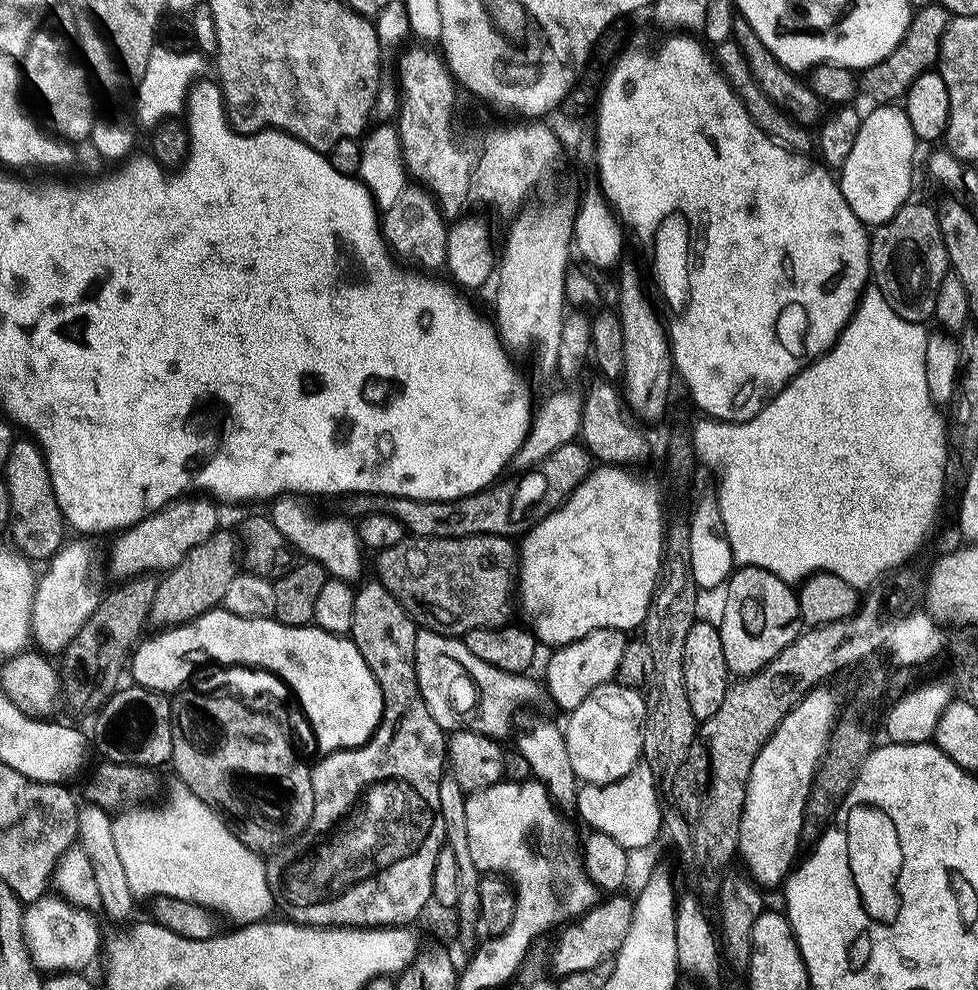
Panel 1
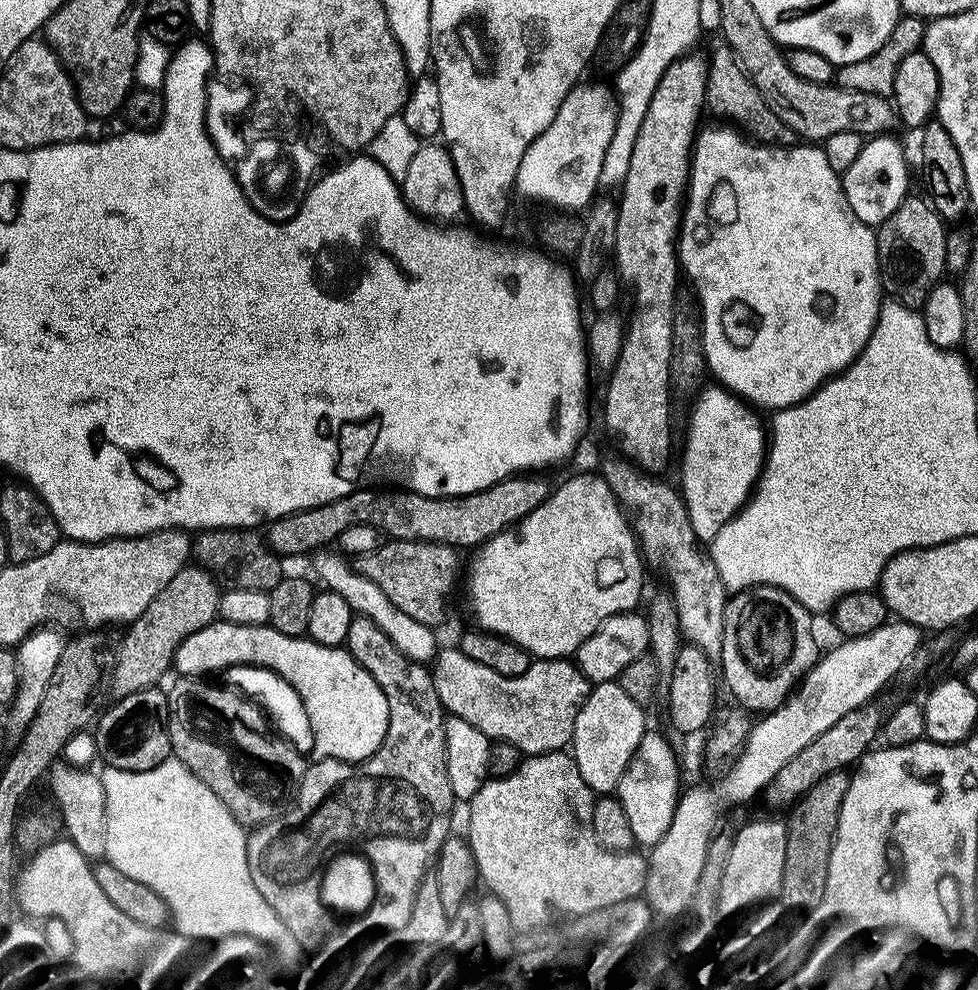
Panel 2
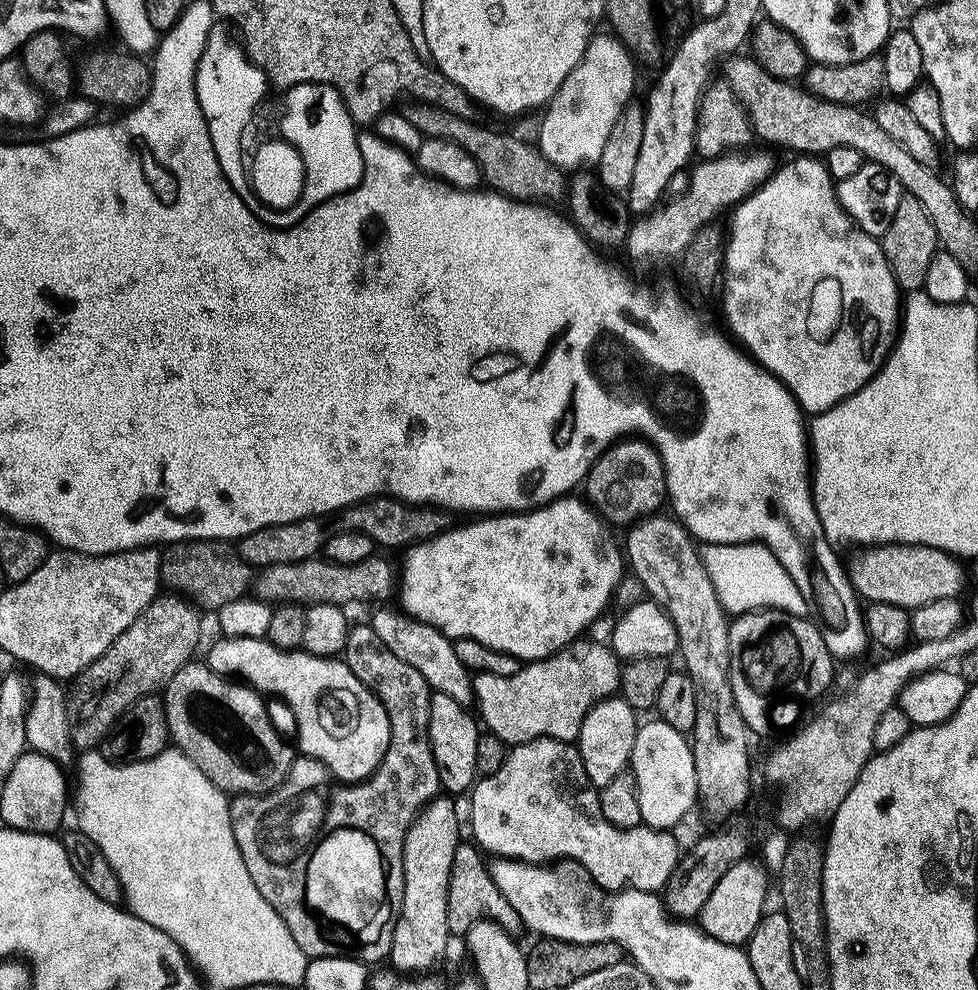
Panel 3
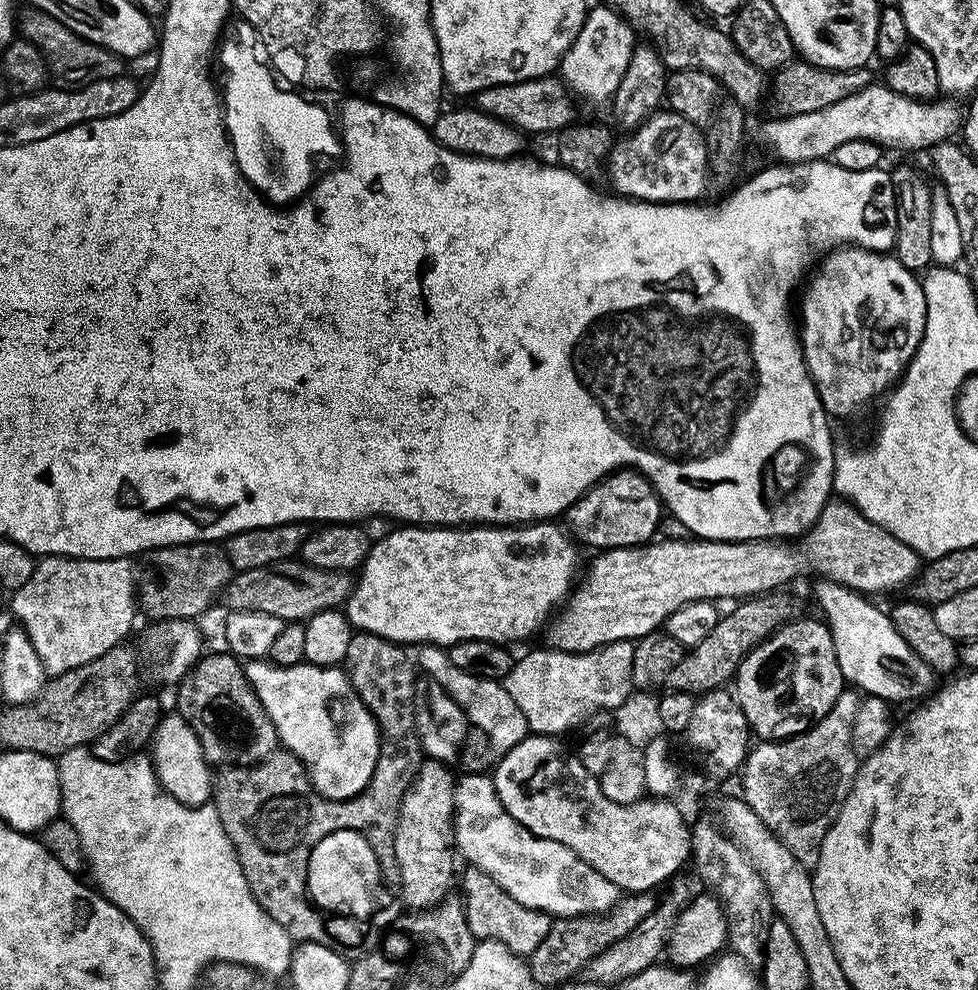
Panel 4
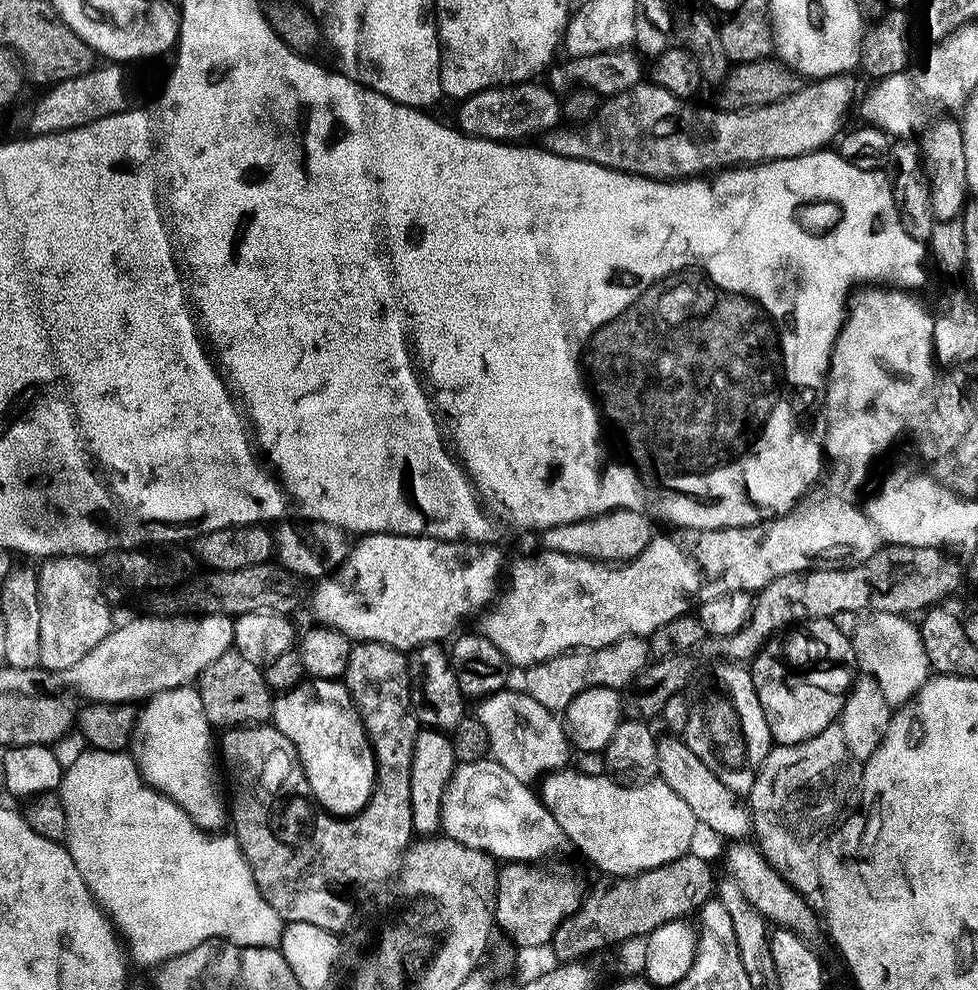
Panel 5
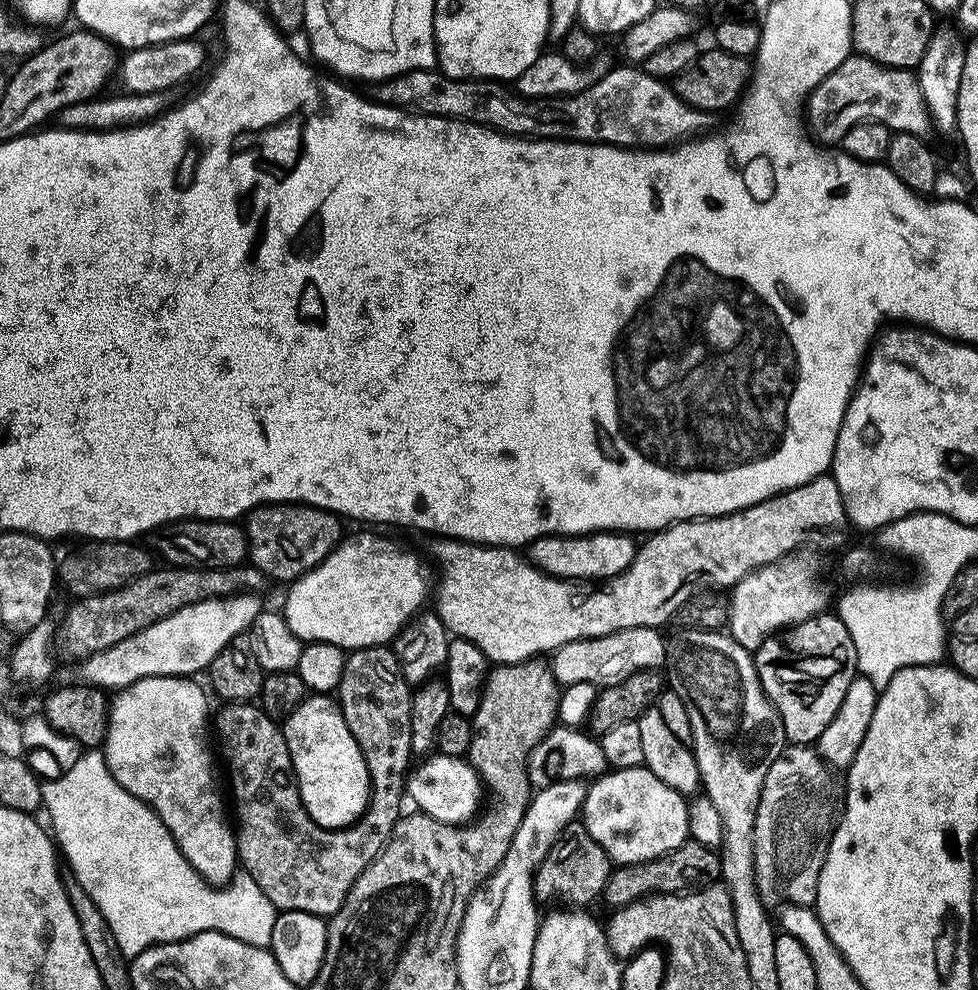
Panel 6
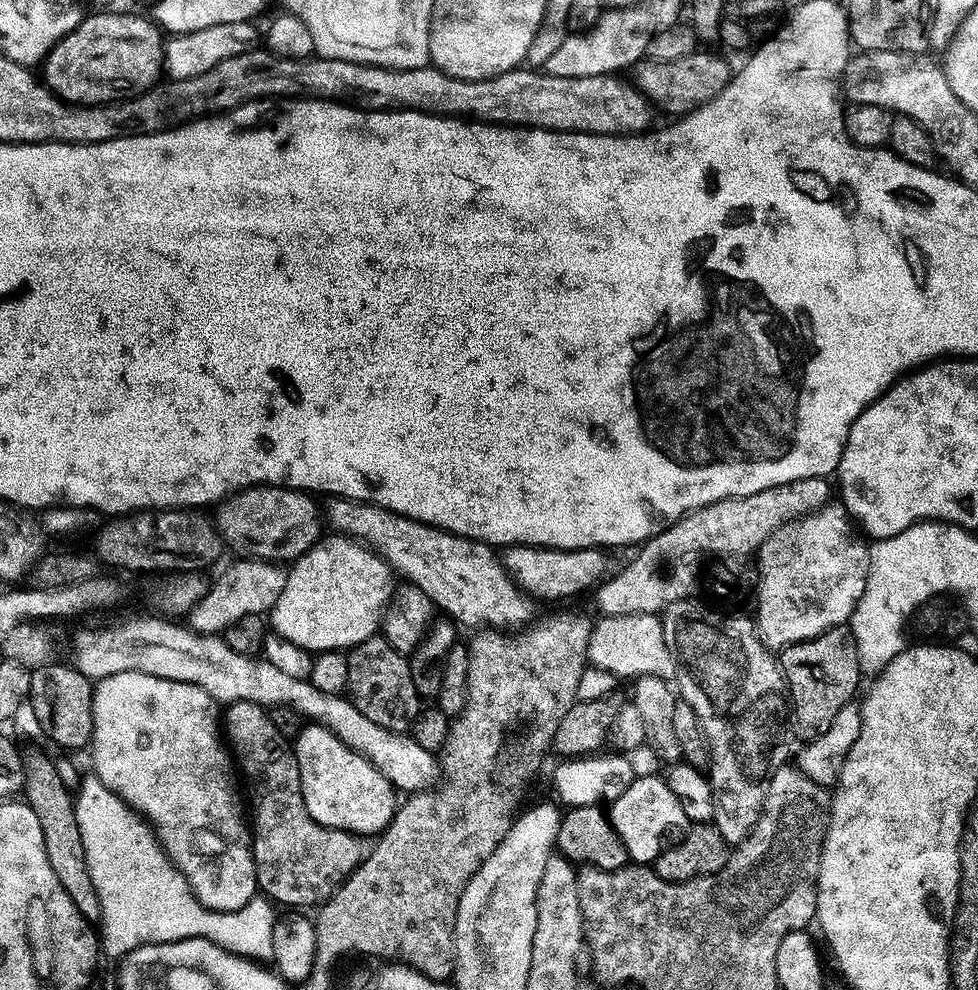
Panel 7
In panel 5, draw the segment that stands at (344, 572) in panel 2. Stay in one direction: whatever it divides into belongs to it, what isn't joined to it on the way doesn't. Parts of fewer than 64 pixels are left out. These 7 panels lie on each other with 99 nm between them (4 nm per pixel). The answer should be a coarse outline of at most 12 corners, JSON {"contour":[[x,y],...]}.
{"contour":[[523,690],[479,701],[491,759],[523,784],[573,759],[561,721]]}

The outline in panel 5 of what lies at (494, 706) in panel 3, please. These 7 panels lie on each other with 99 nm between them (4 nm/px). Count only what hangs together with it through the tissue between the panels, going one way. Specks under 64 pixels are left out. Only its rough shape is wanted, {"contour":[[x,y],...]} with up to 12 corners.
{"contour":[[649,641],[577,650],[535,664],[522,688],[563,714],[591,688],[627,689],[649,663]]}

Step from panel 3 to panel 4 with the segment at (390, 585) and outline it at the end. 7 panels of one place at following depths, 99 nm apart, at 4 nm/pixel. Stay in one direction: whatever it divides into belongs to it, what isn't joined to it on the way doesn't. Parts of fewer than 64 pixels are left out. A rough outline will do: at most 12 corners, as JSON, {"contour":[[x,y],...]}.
{"contour":[[303,562],[236,572],[229,613],[307,622],[343,609],[347,572]]}

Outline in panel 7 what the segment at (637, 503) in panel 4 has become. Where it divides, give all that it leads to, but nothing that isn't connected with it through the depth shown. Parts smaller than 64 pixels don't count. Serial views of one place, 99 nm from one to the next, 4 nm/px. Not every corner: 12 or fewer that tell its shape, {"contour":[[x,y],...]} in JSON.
{"contour":[[602,548],[503,549],[533,600],[572,600],[609,579]]}

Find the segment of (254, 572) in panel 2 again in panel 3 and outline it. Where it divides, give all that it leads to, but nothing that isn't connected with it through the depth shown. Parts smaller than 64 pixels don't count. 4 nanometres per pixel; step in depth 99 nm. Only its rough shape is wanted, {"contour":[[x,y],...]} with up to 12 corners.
{"contour":[[231,543],[163,553],[163,587],[205,613],[243,600],[254,570]]}

